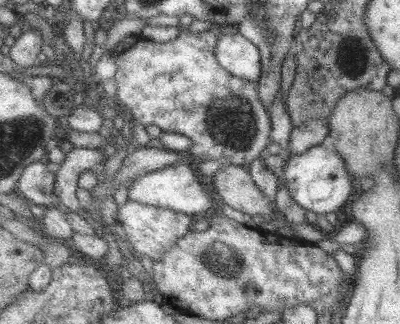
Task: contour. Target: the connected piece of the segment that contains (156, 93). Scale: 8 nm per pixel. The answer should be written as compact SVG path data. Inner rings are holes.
M211 28L207 31L199 33L192 33L190 31L179 33L178 37L173 41L168 42L153 42L148 40L141 35L127 36L112 52L112 56L118 66L118 71L115 73L114 78L116 79L118 89L114 103L129 108L132 112L131 117L134 121L140 122L144 126L150 126L155 124L162 132L179 132L184 136L187 136L193 142L192 148L188 149L186 153L193 159L201 160L227 160L230 163L234 163L236 166L250 166L256 162L261 155L267 149L269 142L271 141L272 134L272 117L271 112L267 109L266 105L259 98L259 87L258 82L253 80L240 79L235 77L228 69L225 69L223 65L219 63L218 56L216 56L216 47L219 44L220 33L217 29Z

